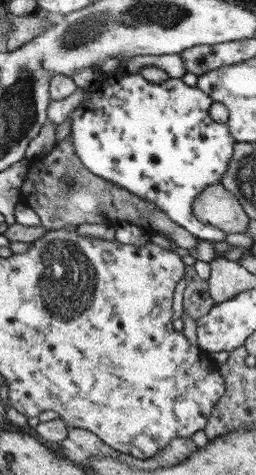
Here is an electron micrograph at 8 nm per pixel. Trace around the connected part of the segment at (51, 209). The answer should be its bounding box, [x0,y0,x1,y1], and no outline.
[20,138,199,249]

